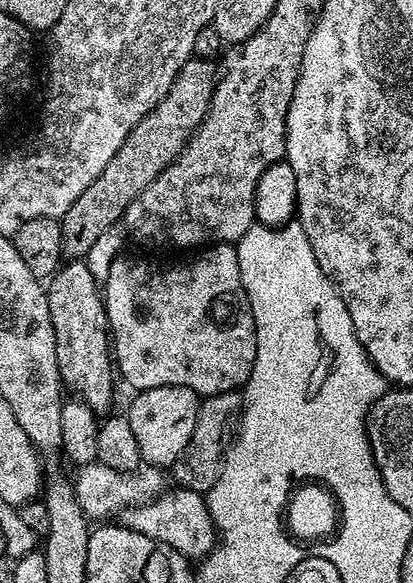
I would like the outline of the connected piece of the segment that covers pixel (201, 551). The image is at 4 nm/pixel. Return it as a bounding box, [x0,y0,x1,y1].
[119,486,219,558]

